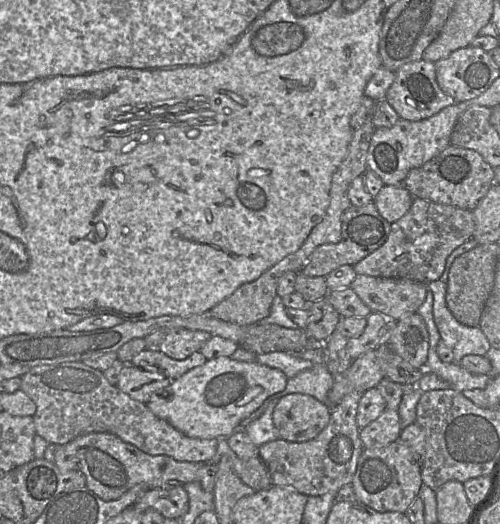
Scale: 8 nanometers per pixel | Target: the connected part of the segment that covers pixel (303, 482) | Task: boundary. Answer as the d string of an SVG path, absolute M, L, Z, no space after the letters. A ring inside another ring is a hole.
M352 392L331 408L328 425L313 439L305 442L289 442L282 439L268 442L258 448L258 456L267 466L272 486L293 489L307 496L318 496L328 492L337 493L341 487L351 484L361 453L364 450L356 422L357 408L363 393Z

